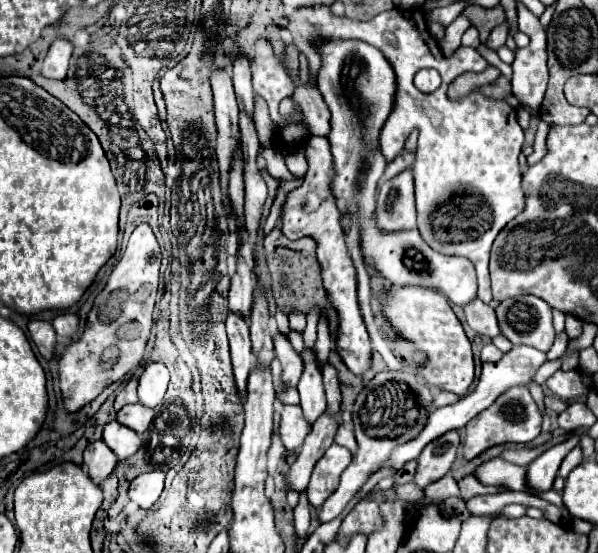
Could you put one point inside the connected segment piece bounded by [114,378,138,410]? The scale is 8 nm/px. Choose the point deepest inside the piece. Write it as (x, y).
(127, 395)

